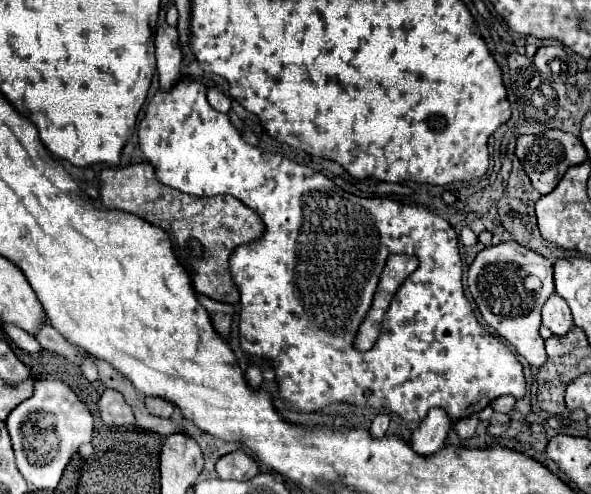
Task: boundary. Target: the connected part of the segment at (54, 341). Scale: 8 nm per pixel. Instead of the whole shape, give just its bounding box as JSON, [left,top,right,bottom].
[36,323,84,365]

